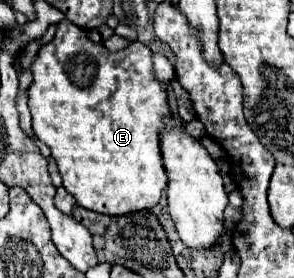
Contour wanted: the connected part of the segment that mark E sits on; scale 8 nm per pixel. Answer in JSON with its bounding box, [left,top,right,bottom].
[29,24,169,216]

